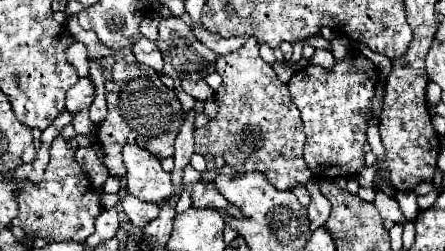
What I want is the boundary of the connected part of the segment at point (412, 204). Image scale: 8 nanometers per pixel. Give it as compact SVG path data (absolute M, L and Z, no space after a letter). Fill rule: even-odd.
M414 191L395 193L395 198L398 200L398 204L401 212L408 220L415 220L417 217L419 207L417 205L417 195Z

